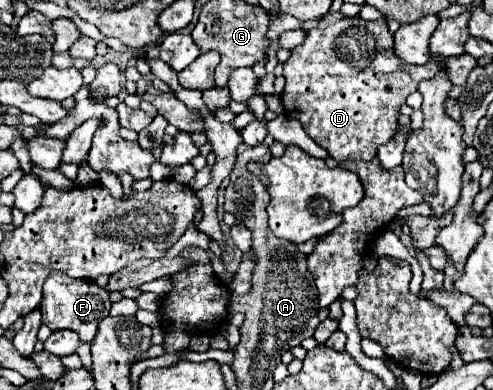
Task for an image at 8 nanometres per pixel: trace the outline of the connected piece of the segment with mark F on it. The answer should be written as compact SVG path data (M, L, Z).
M53 272L45 280L43 286L43 300L41 300L41 314L43 314L43 324L49 326L53 332L55 330L73 330L77 332L81 342L91 342L97 324L109 316L109 292L105 288L99 288L93 280L73 280L67 274Z

